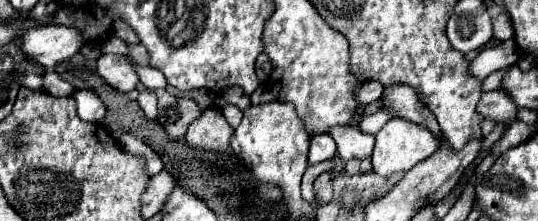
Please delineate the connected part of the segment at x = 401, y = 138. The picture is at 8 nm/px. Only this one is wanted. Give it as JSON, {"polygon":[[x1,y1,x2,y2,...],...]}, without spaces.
{"polygon":[[391,118,379,132,377,132,377,142,373,150,373,172,379,176,391,176,395,172,407,172,411,170,417,162,429,158,437,148,441,148,443,140,433,136,427,128,419,124,411,124,403,118]]}

